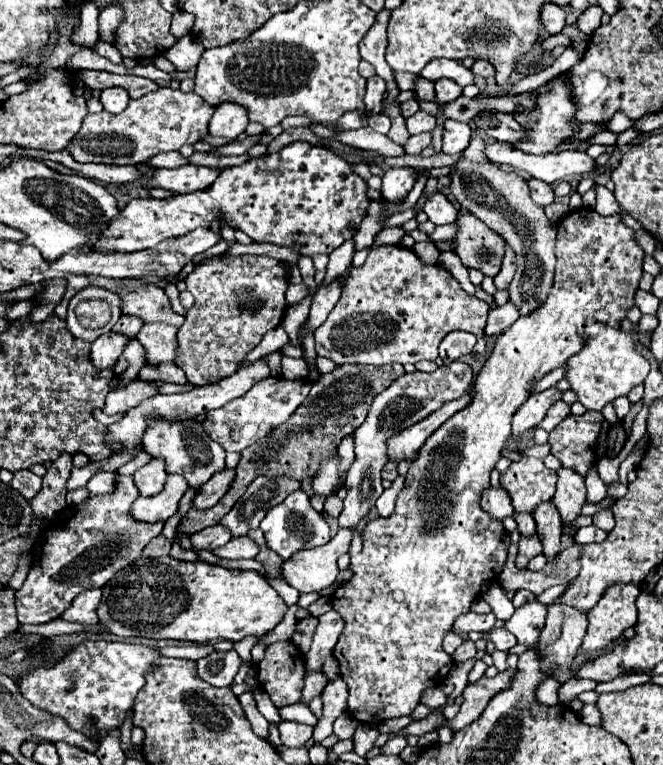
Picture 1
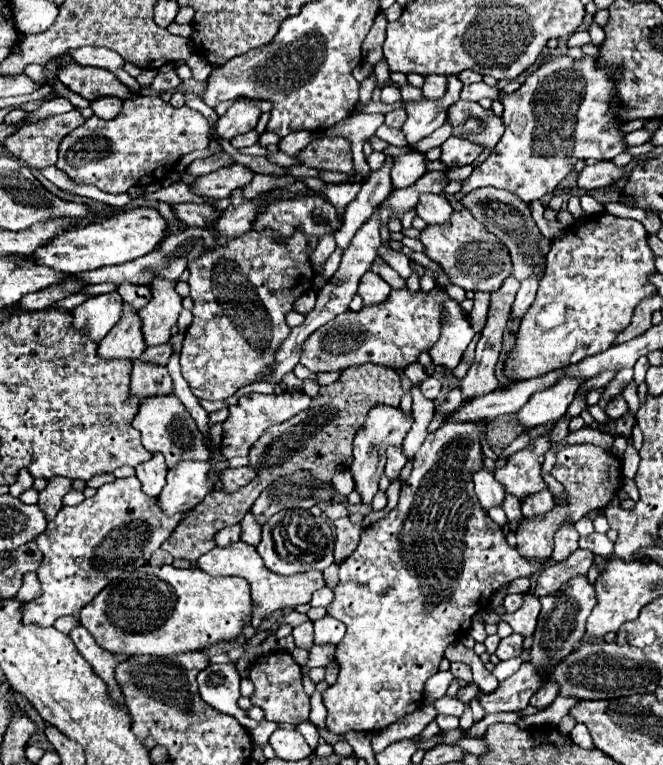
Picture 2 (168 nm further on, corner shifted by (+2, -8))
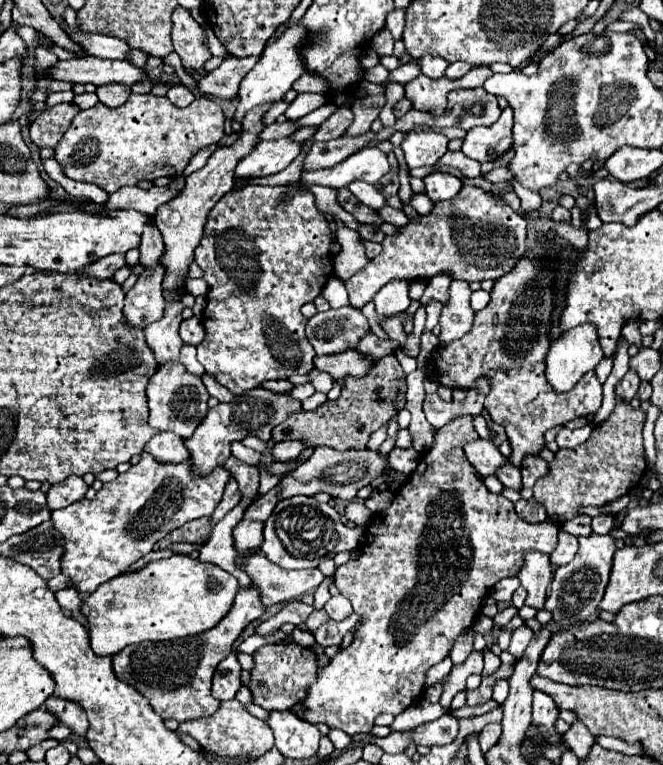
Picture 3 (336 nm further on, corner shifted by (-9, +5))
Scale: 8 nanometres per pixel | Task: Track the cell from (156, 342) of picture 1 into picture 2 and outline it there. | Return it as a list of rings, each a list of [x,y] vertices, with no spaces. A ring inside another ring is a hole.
[[[156,276],[150,284],[152,300],[140,310],[142,332],[148,346],[164,344],[170,340],[170,328],[176,324],[182,310],[182,298],[176,292],[176,280],[164,280]]]

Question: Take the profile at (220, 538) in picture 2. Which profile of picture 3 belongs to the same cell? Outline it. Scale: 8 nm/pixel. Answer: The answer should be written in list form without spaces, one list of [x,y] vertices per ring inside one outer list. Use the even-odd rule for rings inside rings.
[[[271,489],[267,495],[263,495],[263,497],[257,497],[247,509],[245,509],[245,519],[255,519],[255,521],[261,521],[261,523],[265,523],[267,519],[269,519],[269,515],[271,515],[271,511],[275,509],[275,505],[277,505],[277,489]]]

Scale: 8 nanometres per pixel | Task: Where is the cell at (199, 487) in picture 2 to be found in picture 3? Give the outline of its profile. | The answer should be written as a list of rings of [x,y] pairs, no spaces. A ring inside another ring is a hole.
[[[251,389],[243,395],[237,395],[233,403],[219,403],[217,407],[209,409],[203,423],[195,429],[191,439],[185,441],[185,447],[189,449],[189,455],[191,455],[189,457],[191,473],[209,475],[215,467],[223,467],[231,453],[231,443],[237,439],[255,435],[263,441],[269,441],[271,429],[299,409],[301,409],[301,403],[297,403],[297,399],[291,399],[287,395],[275,395],[275,393],[271,395],[271,391],[265,391],[265,389]]]

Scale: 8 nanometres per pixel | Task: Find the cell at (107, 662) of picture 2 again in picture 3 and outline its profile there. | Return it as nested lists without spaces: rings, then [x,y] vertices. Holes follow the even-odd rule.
[[[63,589],[63,591],[57,591],[55,593],[59,605],[63,609],[69,609],[73,613],[73,619],[77,619],[83,627],[87,625],[87,617],[81,613],[81,599],[79,599],[79,593],[73,591],[73,589]]]

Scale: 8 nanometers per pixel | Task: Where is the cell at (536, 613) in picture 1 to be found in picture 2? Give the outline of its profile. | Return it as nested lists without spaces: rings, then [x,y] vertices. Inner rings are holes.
[[[526,592],[522,606],[520,606],[514,614],[504,614],[504,616],[500,616],[500,620],[508,622],[516,634],[530,636],[530,634],[534,632],[534,628],[536,628],[538,612],[540,612],[540,602],[538,602],[538,598],[536,598],[532,592]]]

